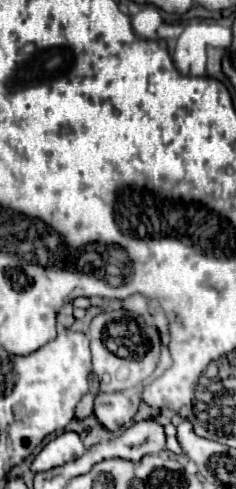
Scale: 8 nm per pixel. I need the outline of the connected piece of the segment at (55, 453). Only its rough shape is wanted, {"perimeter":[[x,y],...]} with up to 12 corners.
{"perimeter":[[64,432],[42,448],[32,472],[78,460],[86,448],[76,432]]}

